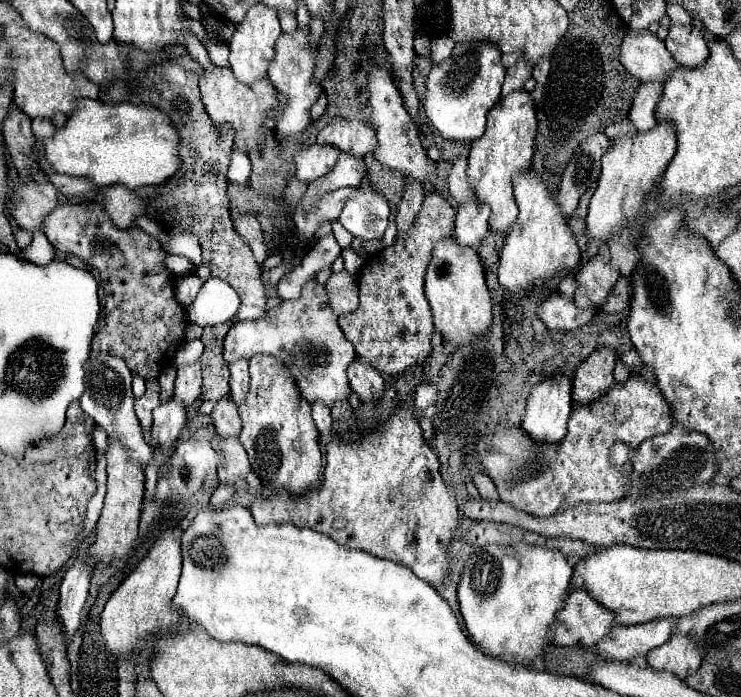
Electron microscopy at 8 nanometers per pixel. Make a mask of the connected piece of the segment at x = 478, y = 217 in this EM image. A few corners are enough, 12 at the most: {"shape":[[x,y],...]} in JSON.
{"shape":[[479,200],[461,204],[455,242],[475,246],[489,234],[491,208]]}

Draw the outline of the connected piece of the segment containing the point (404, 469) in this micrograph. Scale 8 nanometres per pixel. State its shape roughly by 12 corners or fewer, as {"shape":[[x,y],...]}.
{"shape":[[413,414],[327,444],[323,486],[257,498],[439,588],[459,512]]}

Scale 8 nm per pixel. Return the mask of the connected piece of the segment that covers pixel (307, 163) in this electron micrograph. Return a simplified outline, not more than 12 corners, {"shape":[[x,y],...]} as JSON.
{"shape":[[313,144],[295,156],[301,182],[325,176],[335,168],[337,148]]}

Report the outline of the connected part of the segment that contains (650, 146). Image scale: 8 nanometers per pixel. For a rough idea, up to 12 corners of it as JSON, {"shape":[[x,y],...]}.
{"shape":[[657,124],[603,154],[585,218],[591,240],[631,224],[675,154]]}

